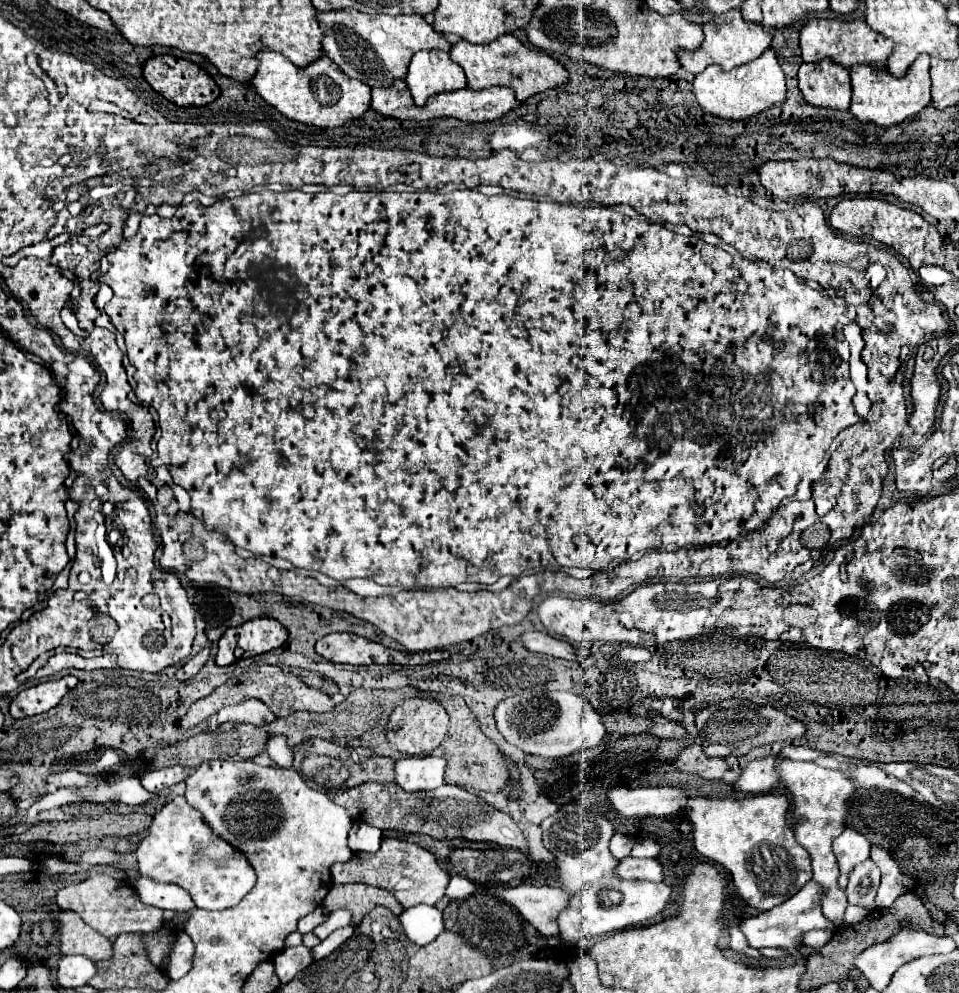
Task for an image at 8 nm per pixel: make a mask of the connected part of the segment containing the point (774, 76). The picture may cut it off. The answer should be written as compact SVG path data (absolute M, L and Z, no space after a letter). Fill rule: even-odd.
M767 49L767 53L763 53L755 61L741 65L729 73L723 73L717 65L707 67L695 77L693 93L705 113L727 121L745 121L785 101L785 75L779 67L775 51Z

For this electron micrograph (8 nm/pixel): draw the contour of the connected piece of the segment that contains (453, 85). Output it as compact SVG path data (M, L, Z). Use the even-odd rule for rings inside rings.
M435 49L419 51L413 55L405 81L417 107L423 107L427 99L437 93L467 87L463 69L451 61L449 53Z

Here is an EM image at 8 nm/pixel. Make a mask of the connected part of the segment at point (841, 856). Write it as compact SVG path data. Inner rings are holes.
M845 829L835 841L833 841L833 853L839 861L839 867L841 867L841 885L845 887L847 885L847 873L869 859L869 849L871 849L871 843L855 829Z

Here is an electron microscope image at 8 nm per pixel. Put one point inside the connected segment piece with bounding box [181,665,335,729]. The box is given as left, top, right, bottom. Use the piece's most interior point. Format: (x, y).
(283, 693)

